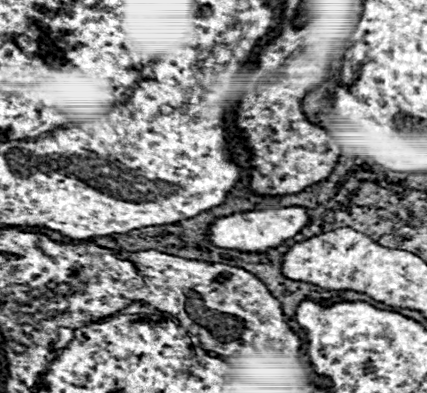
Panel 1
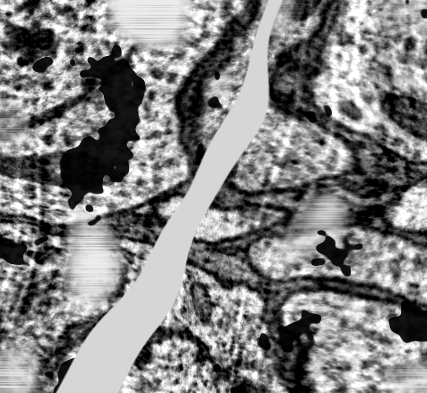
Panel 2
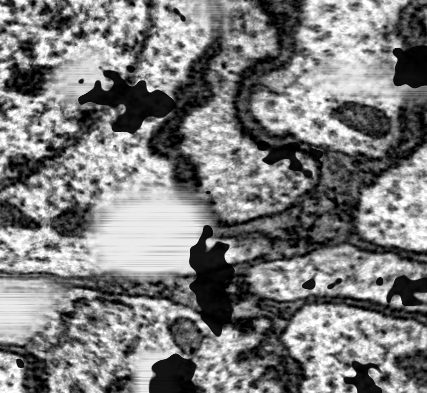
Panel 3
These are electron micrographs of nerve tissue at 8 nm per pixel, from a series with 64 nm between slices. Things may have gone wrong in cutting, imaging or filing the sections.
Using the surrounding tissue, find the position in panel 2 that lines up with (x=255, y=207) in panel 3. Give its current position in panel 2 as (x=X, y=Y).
(x=254, y=179)

